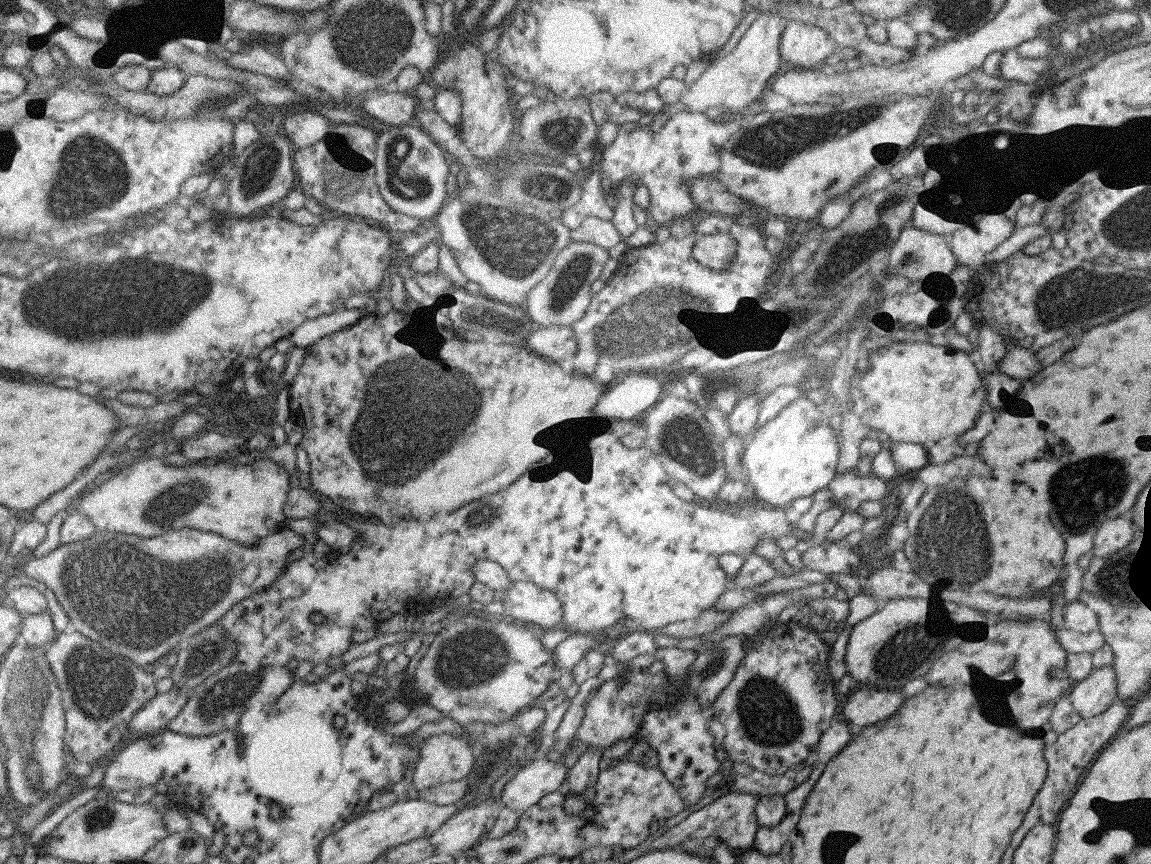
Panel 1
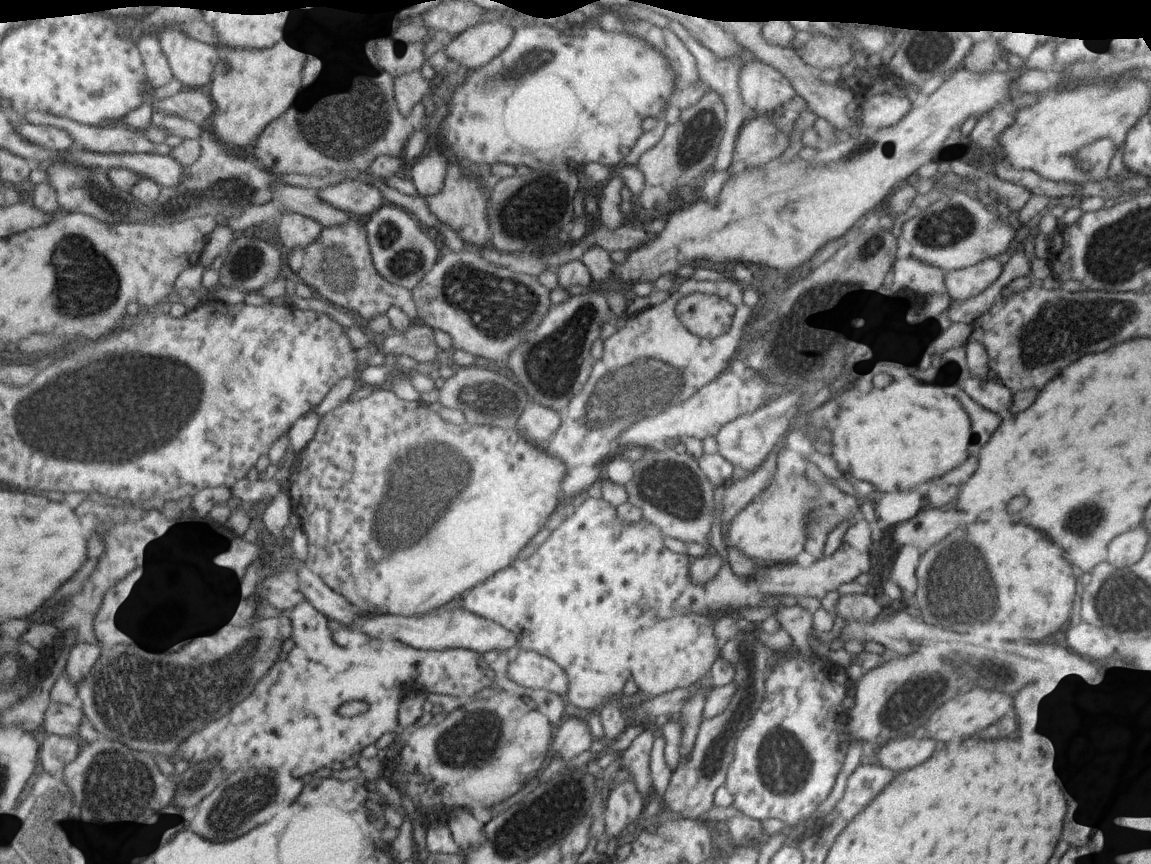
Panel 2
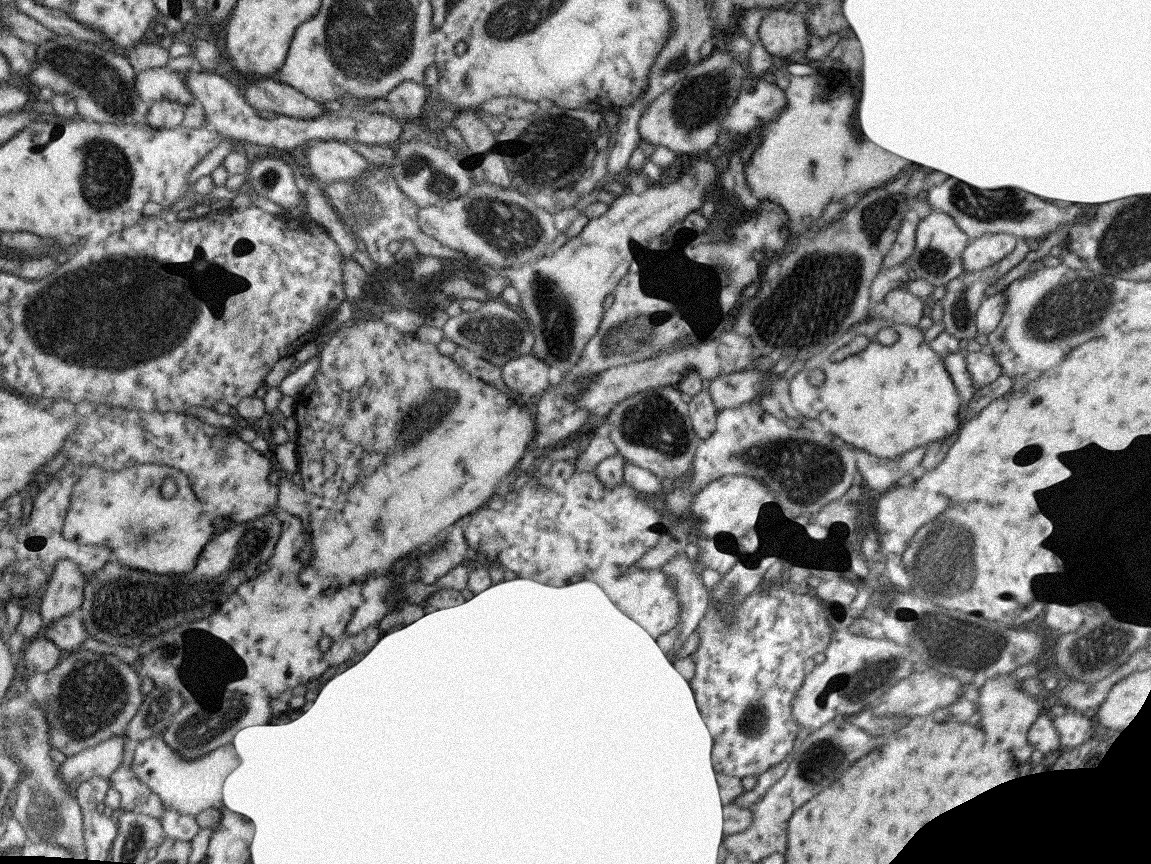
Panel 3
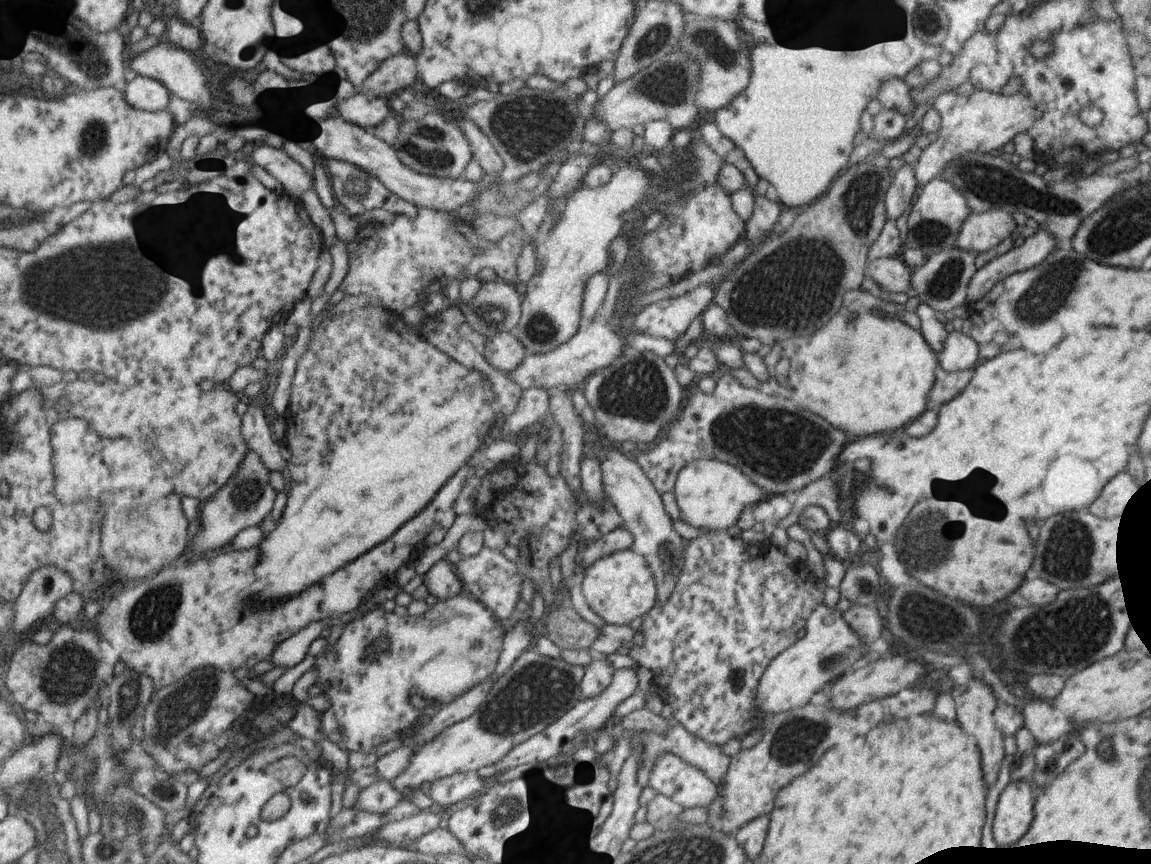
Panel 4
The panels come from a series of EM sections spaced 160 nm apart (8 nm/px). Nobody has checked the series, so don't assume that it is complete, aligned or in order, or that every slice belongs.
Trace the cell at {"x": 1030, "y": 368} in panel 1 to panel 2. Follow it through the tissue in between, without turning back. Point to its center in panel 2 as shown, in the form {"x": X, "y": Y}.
{"x": 992, "y": 396}

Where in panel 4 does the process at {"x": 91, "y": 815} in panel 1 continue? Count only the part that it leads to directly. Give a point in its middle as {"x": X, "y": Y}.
{"x": 13, "y": 837}

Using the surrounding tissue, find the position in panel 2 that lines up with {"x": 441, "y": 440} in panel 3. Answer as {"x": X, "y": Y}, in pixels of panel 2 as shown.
{"x": 445, "y": 514}

